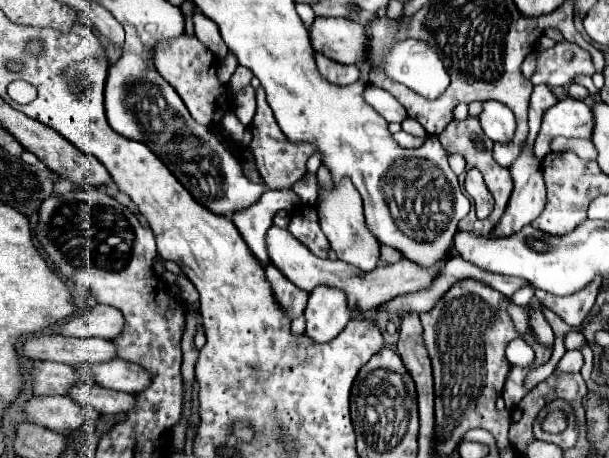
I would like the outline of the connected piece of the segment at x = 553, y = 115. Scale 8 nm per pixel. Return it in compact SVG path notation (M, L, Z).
M565 98L545 110L543 124L535 140L534 154L543 159L550 152L551 138L589 138L593 130L593 118L589 106L583 100Z

